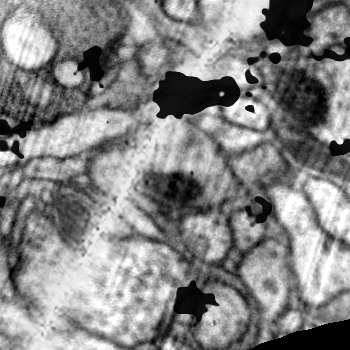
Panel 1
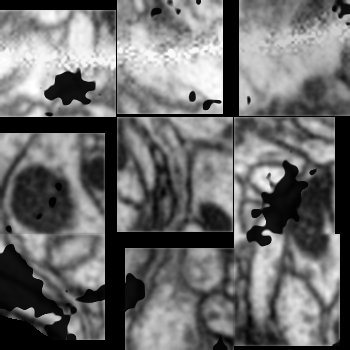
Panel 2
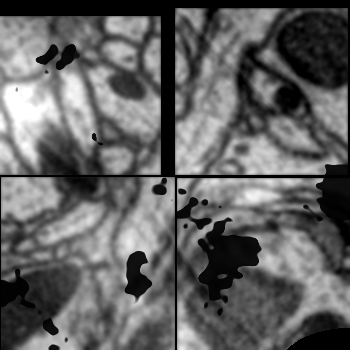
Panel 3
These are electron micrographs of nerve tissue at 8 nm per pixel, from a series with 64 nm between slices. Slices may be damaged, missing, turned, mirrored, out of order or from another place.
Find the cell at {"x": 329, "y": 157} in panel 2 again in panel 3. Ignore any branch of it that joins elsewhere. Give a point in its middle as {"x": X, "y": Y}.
{"x": 80, "y": 221}

